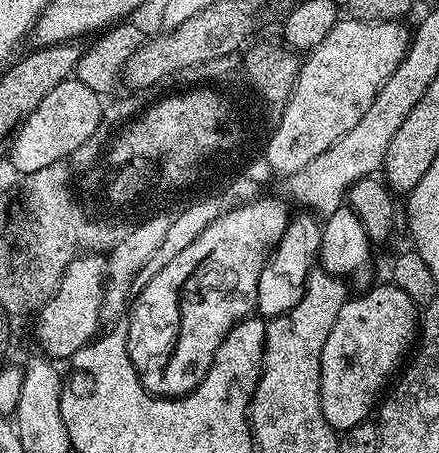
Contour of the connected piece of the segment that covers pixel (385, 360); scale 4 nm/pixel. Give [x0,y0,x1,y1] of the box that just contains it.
[321,283,416,431]

